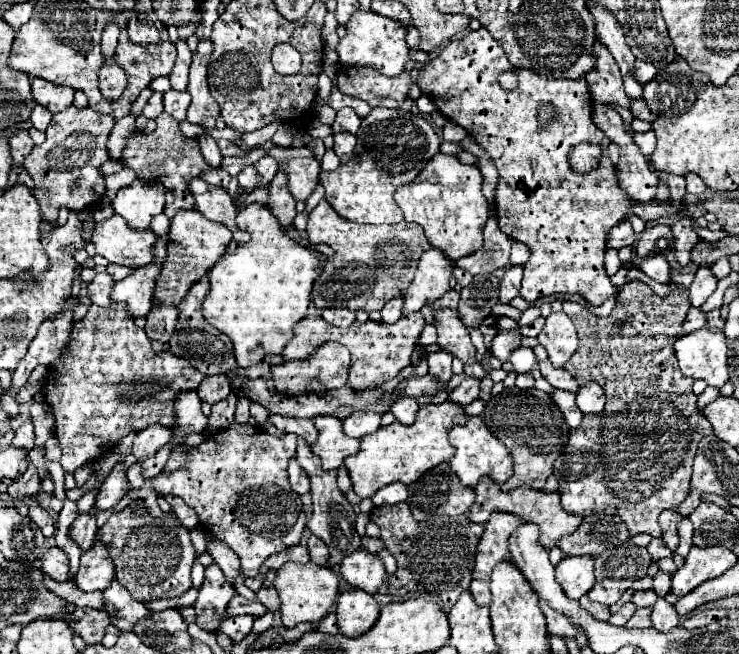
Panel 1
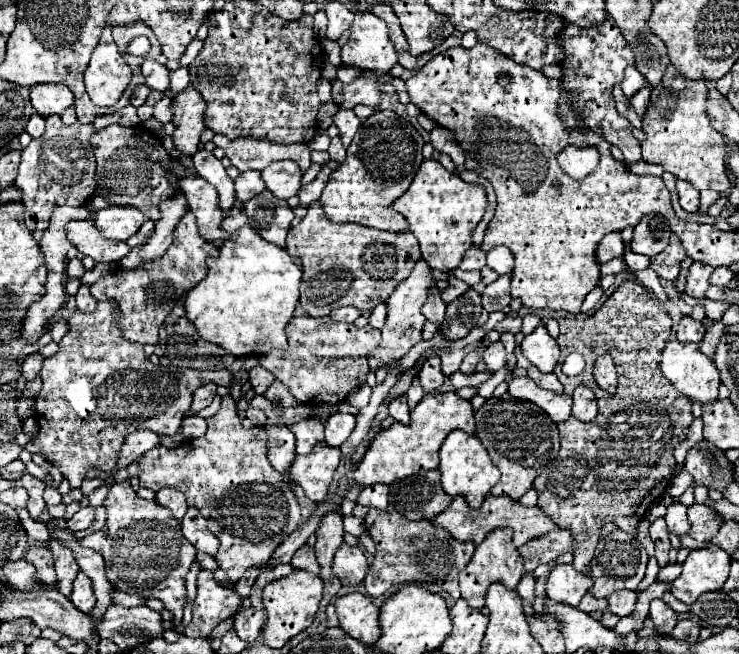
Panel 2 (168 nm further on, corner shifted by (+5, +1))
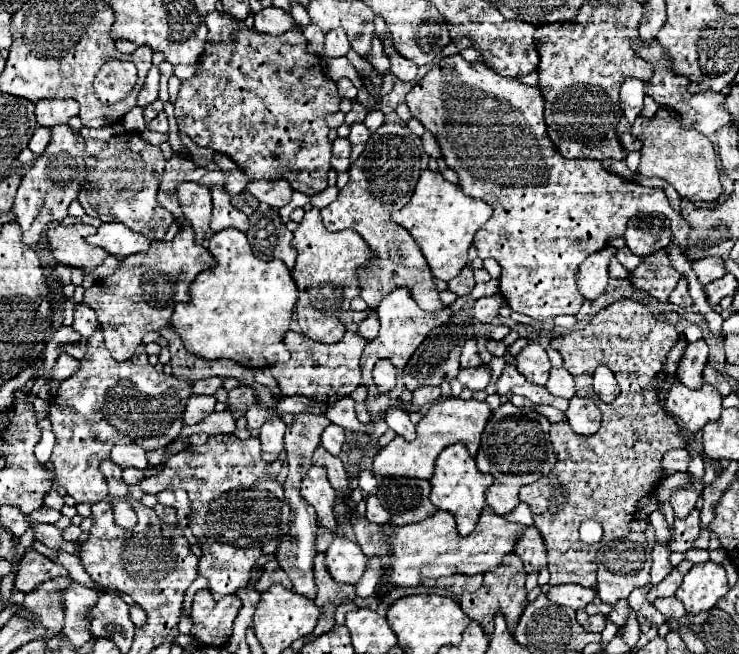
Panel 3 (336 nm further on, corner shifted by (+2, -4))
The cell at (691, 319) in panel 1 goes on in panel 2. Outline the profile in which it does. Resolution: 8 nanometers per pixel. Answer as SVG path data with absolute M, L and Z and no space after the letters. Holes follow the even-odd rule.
M682 316L682 320L678 322L676 338L680 338L680 342L700 342L702 336L704 336L702 322L694 320L692 316Z

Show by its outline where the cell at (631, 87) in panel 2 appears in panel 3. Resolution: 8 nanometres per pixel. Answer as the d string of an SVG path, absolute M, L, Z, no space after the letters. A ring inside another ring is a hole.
M627 79L623 85L621 85L621 97L619 97L619 105L621 105L621 111L625 115L625 119L629 123L635 121L635 117L641 113L643 109L643 97L645 97L645 91L643 91L645 83L639 81L639 79Z

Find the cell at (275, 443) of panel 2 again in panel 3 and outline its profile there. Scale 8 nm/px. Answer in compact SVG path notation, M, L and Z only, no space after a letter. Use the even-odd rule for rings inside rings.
M269 415L265 419L265 423L259 429L259 439L261 439L261 449L271 453L271 455L279 455L279 451L283 449L283 435L285 435L285 423L281 421L279 415Z

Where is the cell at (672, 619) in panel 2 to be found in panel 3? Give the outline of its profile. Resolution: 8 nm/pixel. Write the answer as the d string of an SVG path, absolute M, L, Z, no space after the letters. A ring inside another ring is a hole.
M659 597L653 605L665 615L665 619L681 619L685 615L685 607L677 597Z

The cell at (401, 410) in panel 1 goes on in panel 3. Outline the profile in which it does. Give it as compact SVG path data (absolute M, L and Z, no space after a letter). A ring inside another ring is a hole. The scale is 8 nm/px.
M391 407L385 415L385 421L403 439L407 439L407 441L415 439L415 425L409 421L409 415L405 411L401 411L399 407Z

